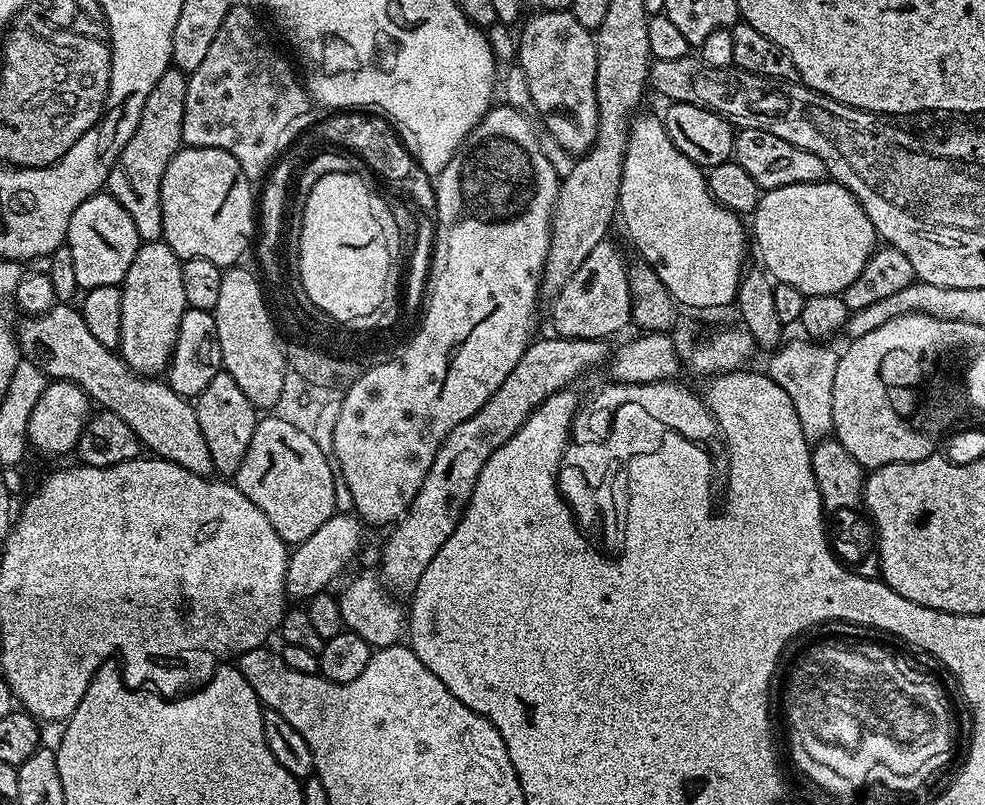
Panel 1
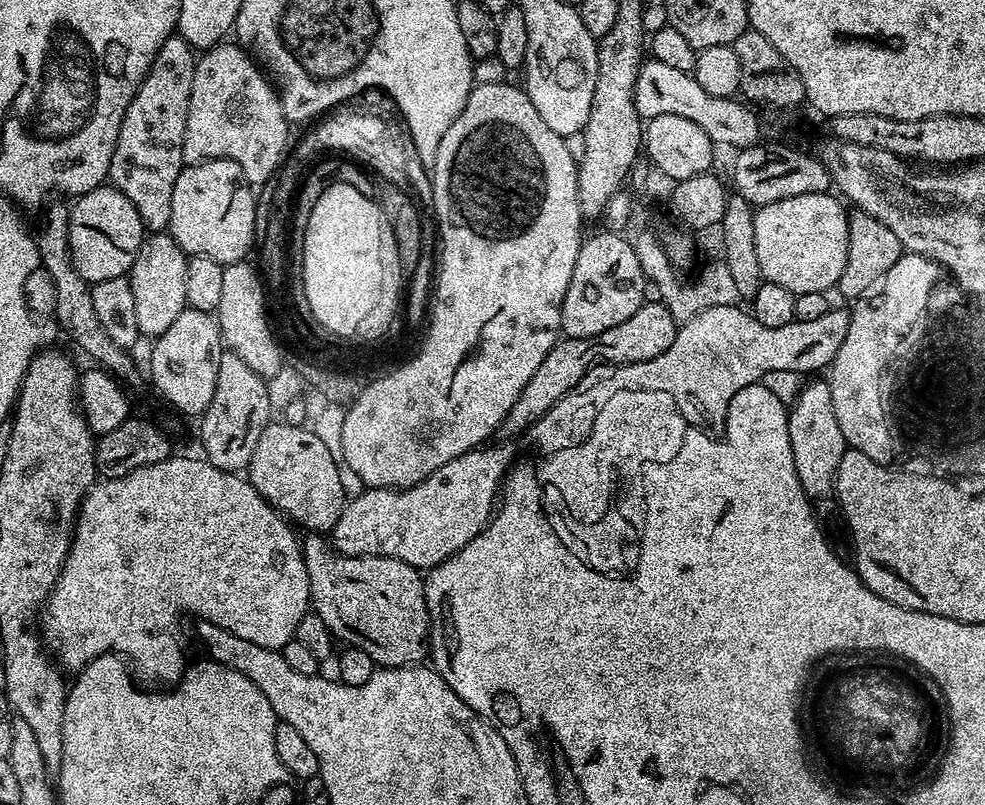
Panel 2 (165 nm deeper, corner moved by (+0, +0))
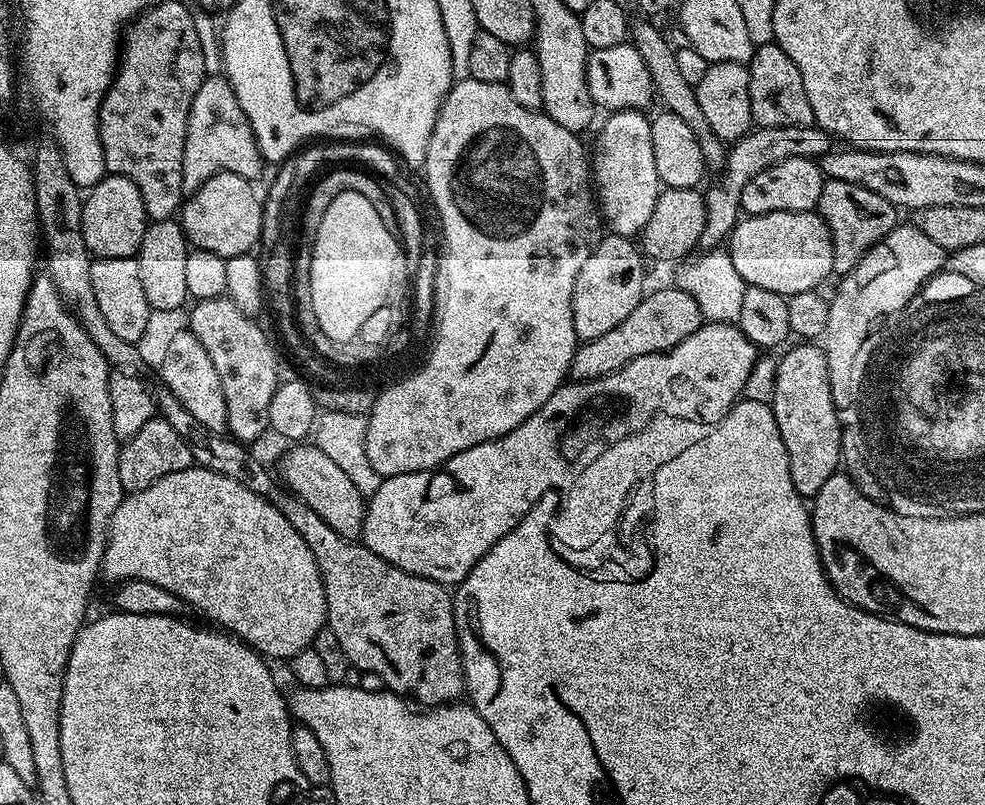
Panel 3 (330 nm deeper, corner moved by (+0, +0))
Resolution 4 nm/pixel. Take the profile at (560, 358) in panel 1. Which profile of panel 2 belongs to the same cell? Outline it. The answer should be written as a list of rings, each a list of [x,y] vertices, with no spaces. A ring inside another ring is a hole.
[[[646,302],[626,322],[621,322],[619,326],[614,326],[614,330],[602,330],[602,334],[591,336],[590,338],[574,338],[569,340],[561,338],[556,345],[542,358],[542,366],[534,370],[534,378],[526,382],[518,402],[510,406],[510,414],[504,419],[502,432],[508,436],[516,436],[520,431],[527,429],[536,423],[538,418],[542,418],[569,392],[581,387],[584,375],[601,360],[606,366],[623,366],[626,364],[637,364],[646,362],[650,358],[658,358],[662,350],[670,350],[670,342],[674,342],[678,323],[661,302]]]

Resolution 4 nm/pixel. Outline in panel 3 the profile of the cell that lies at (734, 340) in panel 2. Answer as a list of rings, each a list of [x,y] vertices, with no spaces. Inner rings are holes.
[[[705,322],[700,325],[698,330],[694,330],[694,334],[690,334],[690,338],[686,338],[682,342],[678,342],[678,346],[674,346],[665,352],[658,354],[646,354],[642,358],[634,358],[634,362],[630,362],[626,367],[612,372],[609,376],[600,376],[597,380],[578,380],[575,382],[565,382],[554,393],[544,405],[538,410],[534,410],[534,414],[530,414],[530,418],[526,418],[526,422],[522,422],[514,430],[510,430],[506,434],[502,434],[502,438],[491,440],[490,442],[482,442],[478,446],[470,446],[466,450],[462,450],[458,454],[454,454],[448,459],[446,471],[448,476],[456,485],[448,488],[448,480],[436,470],[427,472],[411,472],[410,474],[398,474],[381,479],[378,490],[374,490],[372,496],[367,497],[366,507],[364,510],[364,530],[362,533],[362,542],[374,554],[378,554],[378,558],[382,558],[386,562],[390,562],[394,566],[398,566],[402,570],[406,570],[415,576],[422,578],[430,578],[434,582],[445,586],[455,586],[461,584],[466,578],[466,574],[470,574],[470,570],[474,570],[476,563],[488,553],[494,546],[494,542],[498,542],[506,534],[510,534],[510,530],[514,526],[518,526],[518,522],[527,512],[533,511],[534,505],[547,492],[554,488],[563,489],[572,478],[577,464],[584,464],[592,461],[593,457],[600,453],[600,449],[608,444],[608,440],[616,440],[616,436],[620,436],[620,432],[624,432],[624,428],[634,426],[636,421],[636,411],[638,406],[655,406],[656,408],[669,408],[668,412],[679,413],[686,412],[686,408],[690,406],[726,406],[726,404],[735,404],[741,399],[747,379],[750,378],[750,372],[754,370],[754,366],[758,359],[758,349],[755,344],[750,343],[746,338],[746,334],[742,334],[739,327],[735,323],[709,323]]]

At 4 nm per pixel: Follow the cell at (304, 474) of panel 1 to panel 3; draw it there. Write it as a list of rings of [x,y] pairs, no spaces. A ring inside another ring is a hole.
[[[296,442],[291,445],[292,448],[280,460],[279,479],[283,487],[292,495],[297,496],[330,530],[334,530],[342,538],[347,540],[356,540],[364,530],[364,510],[366,507],[366,498],[350,482],[350,478],[339,466],[334,463],[322,450],[316,447],[312,442]]]

